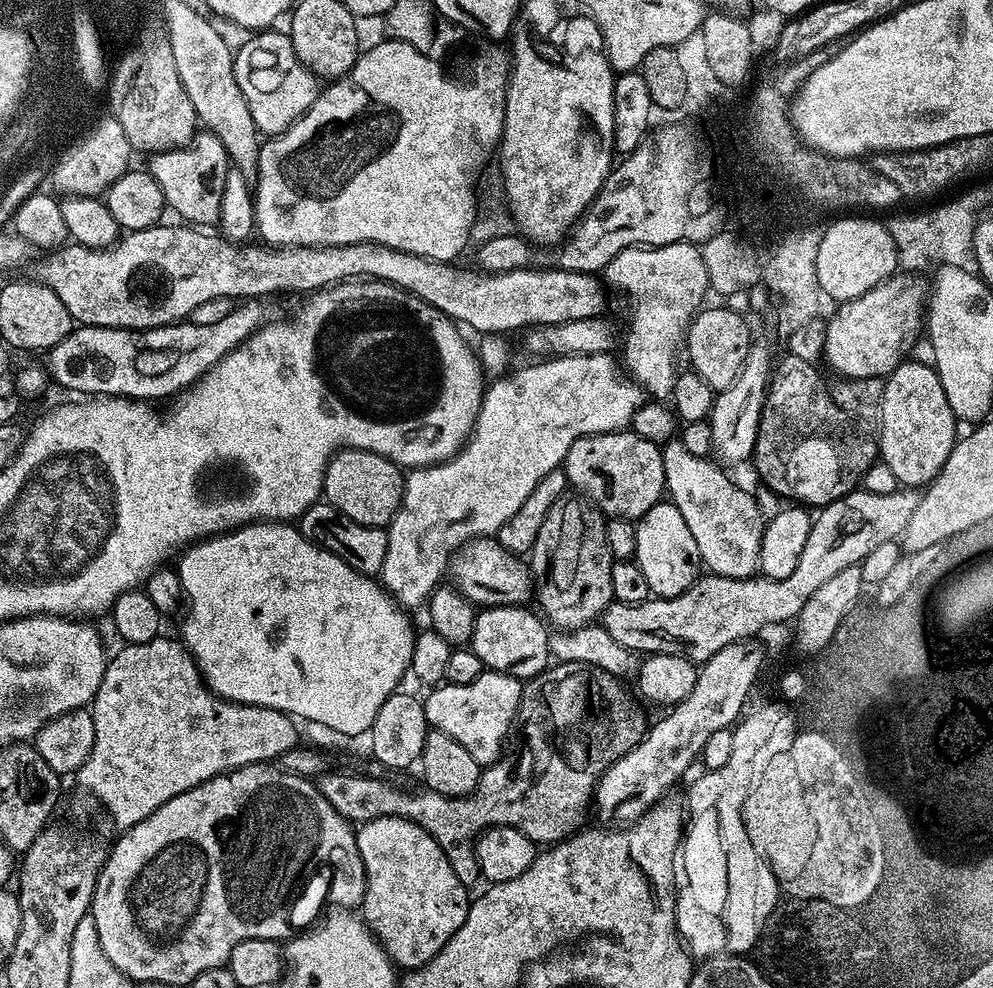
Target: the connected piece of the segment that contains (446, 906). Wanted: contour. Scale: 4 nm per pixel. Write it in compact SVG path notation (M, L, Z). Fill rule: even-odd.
M379 816L355 829L358 854L364 863L362 919L393 965L419 970L434 959L466 922L469 889L458 882L442 846L413 820Z

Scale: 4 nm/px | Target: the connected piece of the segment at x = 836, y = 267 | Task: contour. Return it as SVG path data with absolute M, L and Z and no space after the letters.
M848 214L845 220L836 220L832 225L825 227L821 234L817 254L817 278L822 290L835 302L853 300L866 290L874 290L884 280L889 280L897 271L896 250L894 240L888 233L887 223L876 220L867 220L864 214Z

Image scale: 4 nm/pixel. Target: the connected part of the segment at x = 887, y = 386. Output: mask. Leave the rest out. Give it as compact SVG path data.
M913 358L905 359L903 364L884 380L884 393L881 396L880 425L878 433L878 456L883 464L894 470L897 485L919 489L931 484L932 479L942 470L946 458L958 439L958 421L946 402L946 390L942 390L940 375L931 363L919 364Z

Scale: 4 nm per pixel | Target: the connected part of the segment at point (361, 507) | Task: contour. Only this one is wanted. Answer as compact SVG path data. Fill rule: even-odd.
M341 448L326 466L322 496L327 503L342 510L346 518L354 518L354 522L362 522L362 526L387 529L400 509L405 479L400 465L382 458L382 454L357 448Z

